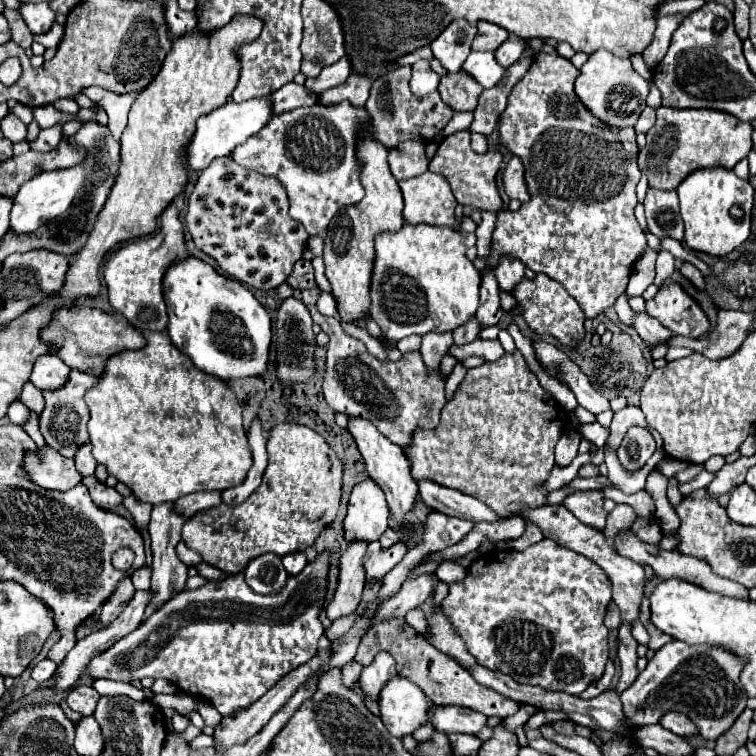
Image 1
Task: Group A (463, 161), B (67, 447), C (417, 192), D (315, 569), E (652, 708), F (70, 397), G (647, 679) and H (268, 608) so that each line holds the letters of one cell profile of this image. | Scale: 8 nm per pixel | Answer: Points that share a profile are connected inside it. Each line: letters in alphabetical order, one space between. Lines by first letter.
A
B F
C
D H
E G

